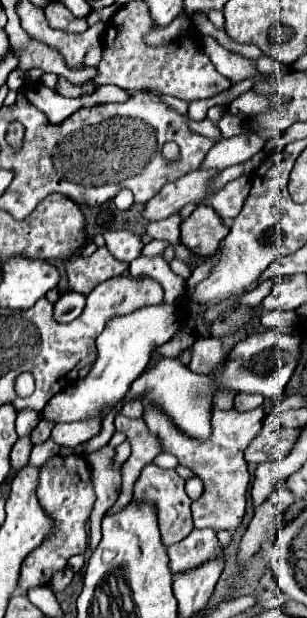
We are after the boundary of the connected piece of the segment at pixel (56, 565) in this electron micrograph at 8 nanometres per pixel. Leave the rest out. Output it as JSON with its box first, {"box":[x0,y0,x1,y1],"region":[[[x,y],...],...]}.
{"box":[17,455,95,595],"region":[[[81,455],[51,457],[45,465],[39,467],[37,495],[41,497],[41,501],[45,501],[45,511],[55,519],[57,529],[53,537],[43,541],[41,547],[31,551],[21,563],[21,573],[17,581],[21,595],[27,595],[31,587],[49,585],[53,573],[63,571],[73,555],[85,553],[87,549],[85,523],[89,521],[89,515],[95,505],[95,489],[91,487],[91,471],[87,467],[87,461]]]}

